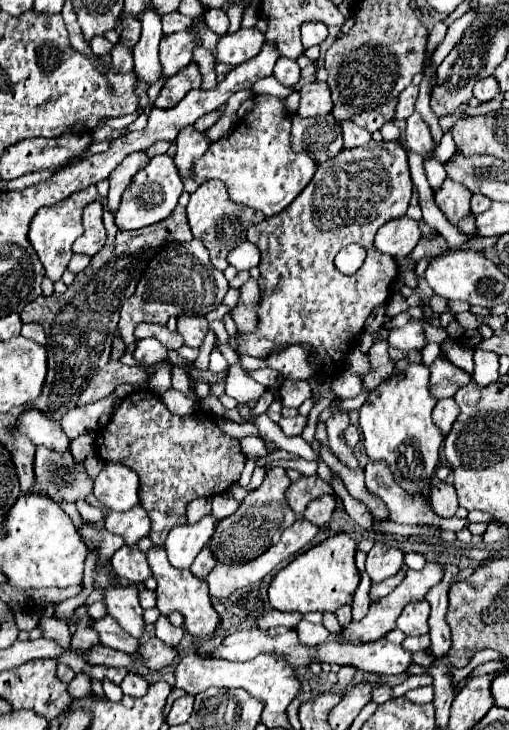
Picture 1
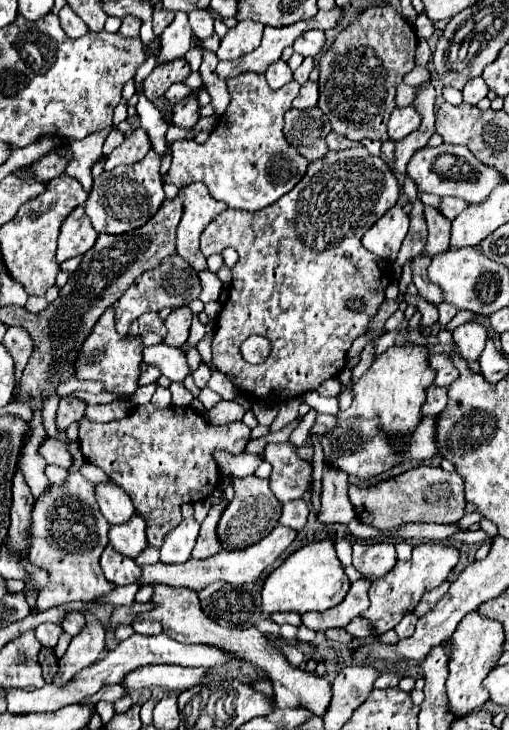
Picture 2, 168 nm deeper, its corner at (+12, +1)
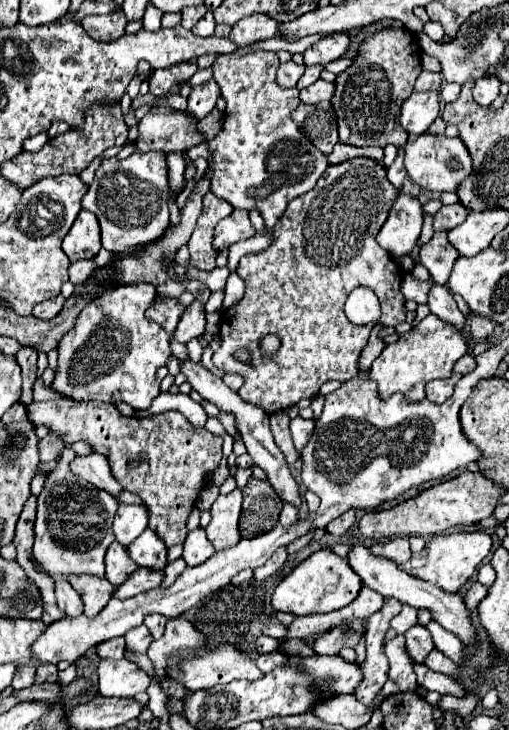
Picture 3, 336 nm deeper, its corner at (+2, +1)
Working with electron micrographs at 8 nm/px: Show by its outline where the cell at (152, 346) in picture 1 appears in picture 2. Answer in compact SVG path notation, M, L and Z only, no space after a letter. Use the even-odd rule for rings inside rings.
M164 342L154 344L154 346L146 346L142 350L142 358L148 366L156 366L172 382L184 382L184 378L188 374L186 356L182 354L182 350L172 348Z

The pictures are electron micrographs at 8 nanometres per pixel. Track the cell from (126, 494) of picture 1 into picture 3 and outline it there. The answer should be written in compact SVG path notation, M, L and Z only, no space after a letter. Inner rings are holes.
M120 504L112 530L118 544L128 548L148 528L148 510L144 506Z

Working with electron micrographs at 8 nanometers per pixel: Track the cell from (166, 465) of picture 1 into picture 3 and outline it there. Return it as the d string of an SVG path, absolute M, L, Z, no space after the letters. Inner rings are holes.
M50 400L50 402L32 402L30 406L26 406L26 410L28 410L28 420L34 426L44 424L52 434L58 434L66 446L78 440L86 440L94 446L94 452L104 454L108 458L114 478L122 484L122 488L132 494L138 494L144 500L150 514L150 528L166 542L166 546L176 546L186 540L186 534L188 534L186 520L194 508L194 502L202 492L202 488L206 486L208 472L214 472L222 460L220 436L208 432L206 428L194 428L176 410L150 416L144 420L144 426L142 426L142 418L126 418L118 412L114 404L106 404L106 402L80 404L70 400Z

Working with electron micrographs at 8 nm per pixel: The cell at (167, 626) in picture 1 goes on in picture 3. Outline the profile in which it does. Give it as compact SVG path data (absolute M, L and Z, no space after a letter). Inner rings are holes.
M148 614L148 616L144 618L144 624L148 626L148 630L150 630L150 634L152 634L154 638L160 638L160 636L164 634L166 622L168 622L168 618L162 618L162 614Z

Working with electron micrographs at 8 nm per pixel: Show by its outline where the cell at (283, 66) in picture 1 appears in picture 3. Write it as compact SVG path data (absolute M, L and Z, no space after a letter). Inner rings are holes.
M286 62L286 64L280 64L278 68L278 84L282 88L294 88L296 82L300 80L300 76L304 74L304 68L302 64L296 64L296 62Z

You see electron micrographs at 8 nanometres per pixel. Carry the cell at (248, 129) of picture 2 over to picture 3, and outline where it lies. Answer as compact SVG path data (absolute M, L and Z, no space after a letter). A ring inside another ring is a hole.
M250 52L244 56L234 54L222 54L216 56L212 70L214 80L222 88L222 98L228 102L224 110L224 124L220 132L208 142L212 150L210 160L210 180L212 180L212 194L218 198L224 198L234 208L240 210L260 210L264 216L264 224L268 230L274 228L278 218L284 214L288 202L308 190L314 188L318 178L328 168L326 156L298 130L298 126L292 122L292 112L300 104L298 88L284 90L276 84L276 70L280 66L280 60L276 52Z

